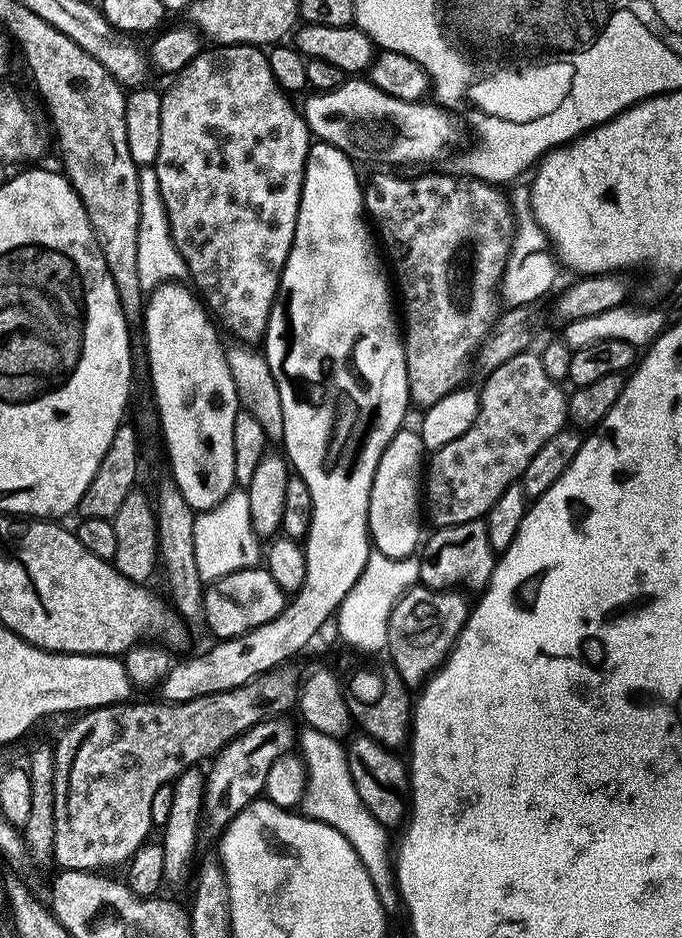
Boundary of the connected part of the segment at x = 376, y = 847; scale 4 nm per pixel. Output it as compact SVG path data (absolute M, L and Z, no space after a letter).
M309 727L303 731L298 738L298 746L304 750L302 758L307 767L303 813L311 820L320 821L338 830L354 846L355 852L366 866L367 873L370 874L371 881L374 882L375 889L378 890L385 912L394 916L396 912L401 911L403 900L393 868L394 860L393 857L392 860L390 858L387 829L366 810L365 804L360 799L357 787L354 786L353 775L350 774L348 753L343 750L343 743Z

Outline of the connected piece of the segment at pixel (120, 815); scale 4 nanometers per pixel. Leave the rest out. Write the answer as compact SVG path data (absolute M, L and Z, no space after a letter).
M288 668L277 669L269 672L266 676L247 684L246 687L240 687L238 690L229 692L215 692L210 697L198 697L196 700L186 701L184 703L173 703L171 706L160 704L136 704L129 702L127 704L115 704L109 708L95 708L92 712L83 713L79 718L73 719L69 729L66 730L63 737L55 745L56 758L56 856L55 863L61 869L69 872L94 872L103 873L103 868L116 868L127 865L138 854L138 850L146 843L149 843L151 832L154 827L151 822L151 802L154 800L156 791L166 784L164 775L168 772L168 760L208 760L220 755L227 744L232 744L239 736L244 736L250 729L257 728L265 720L271 720L275 716L285 715L286 711L295 709L299 703L300 680Z

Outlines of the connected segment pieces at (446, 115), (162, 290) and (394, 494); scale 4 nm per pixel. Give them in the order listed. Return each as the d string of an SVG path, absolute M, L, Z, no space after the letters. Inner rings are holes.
M364 78L349 79L332 92L316 92L308 98L304 108L302 104L302 115L313 137L321 144L332 144L345 152L353 162L359 162L361 165L420 164L423 160L438 155L447 144L456 140L453 113L432 102L402 102L398 98L390 98L390 94L382 94L382 90L378 90Z
M178 282L163 284L149 295L144 309L144 340L150 364L152 396L156 412L158 408L160 414L168 460L172 463L170 476L188 505L196 514L201 514L216 508L237 487L235 422L242 405L225 349L220 349L219 329L205 305L190 288L188 290L184 286Z
M401 430L382 454L370 494L368 531L375 551L392 559L410 559L421 551L422 481L426 476L426 449L419 431Z

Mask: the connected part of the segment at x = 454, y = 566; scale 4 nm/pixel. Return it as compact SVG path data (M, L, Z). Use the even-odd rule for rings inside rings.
M475 520L454 527L445 533L446 541L432 543L420 556L419 583L429 591L448 592L458 584L464 584L475 594L482 594L492 581L497 557L489 542L489 532L484 520Z

